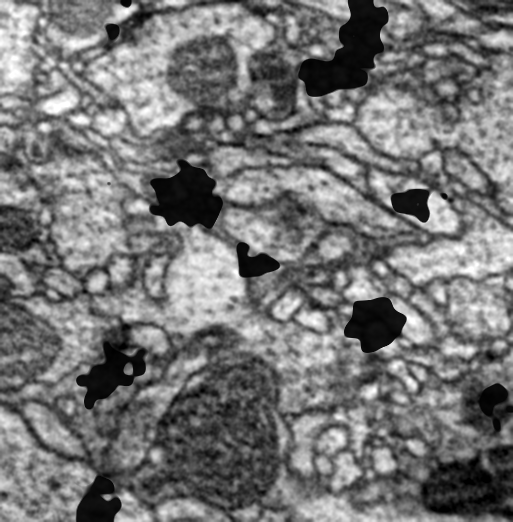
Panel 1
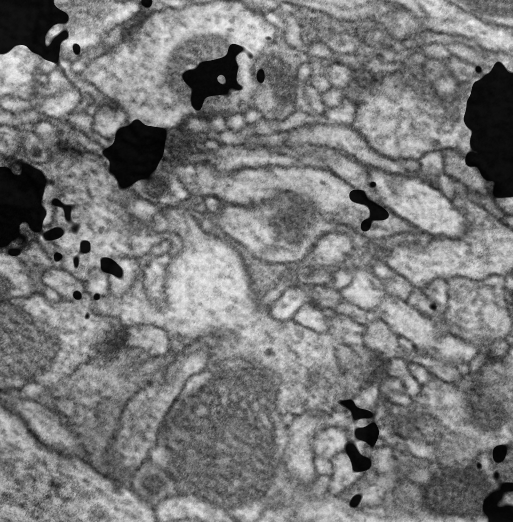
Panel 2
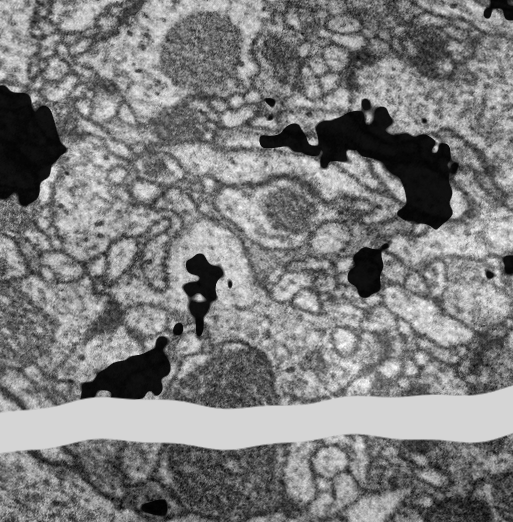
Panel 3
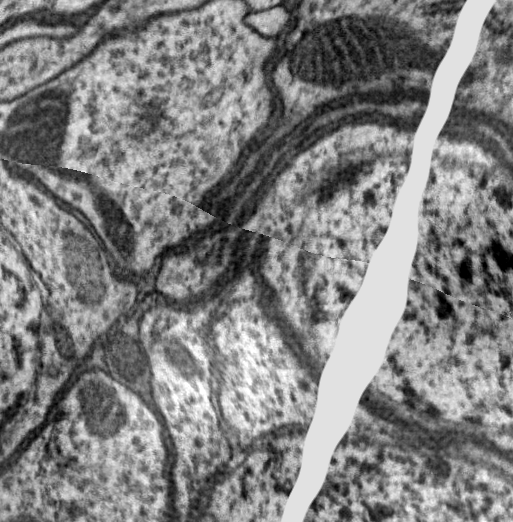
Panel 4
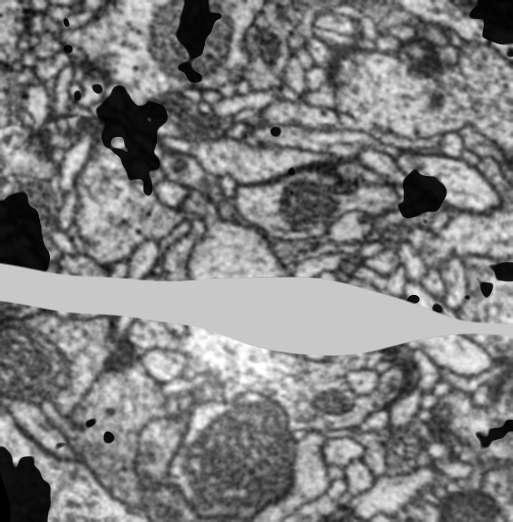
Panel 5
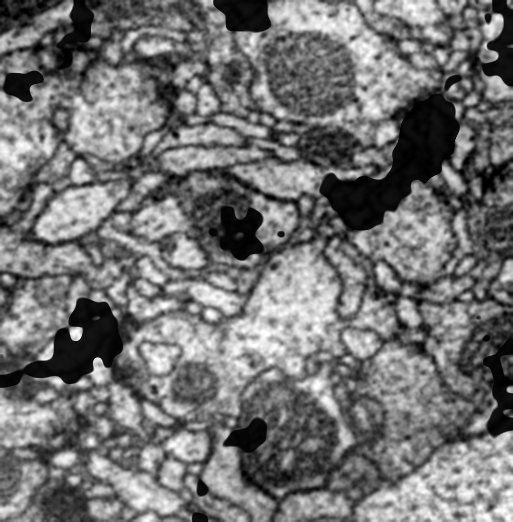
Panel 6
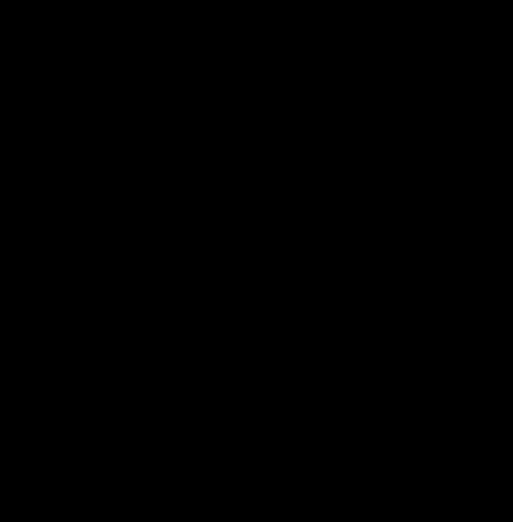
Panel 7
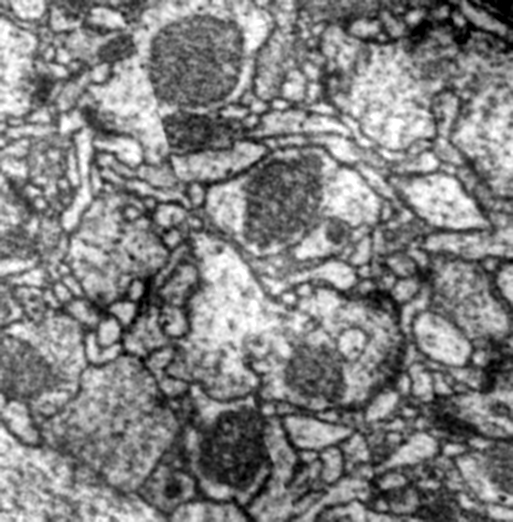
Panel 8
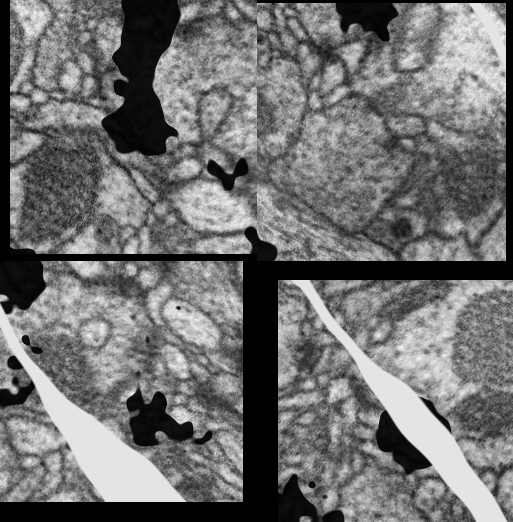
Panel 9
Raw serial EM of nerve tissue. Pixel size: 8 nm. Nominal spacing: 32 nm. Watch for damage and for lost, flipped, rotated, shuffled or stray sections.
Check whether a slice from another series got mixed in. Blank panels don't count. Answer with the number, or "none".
4

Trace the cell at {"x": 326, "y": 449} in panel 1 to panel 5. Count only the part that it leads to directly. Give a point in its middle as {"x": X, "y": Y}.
{"x": 340, "y": 450}

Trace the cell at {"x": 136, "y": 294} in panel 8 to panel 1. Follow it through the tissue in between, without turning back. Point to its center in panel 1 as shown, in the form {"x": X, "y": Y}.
{"x": 121, "y": 267}

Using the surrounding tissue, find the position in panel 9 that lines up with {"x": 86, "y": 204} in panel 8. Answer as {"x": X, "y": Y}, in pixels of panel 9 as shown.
{"x": 346, "y": 478}

